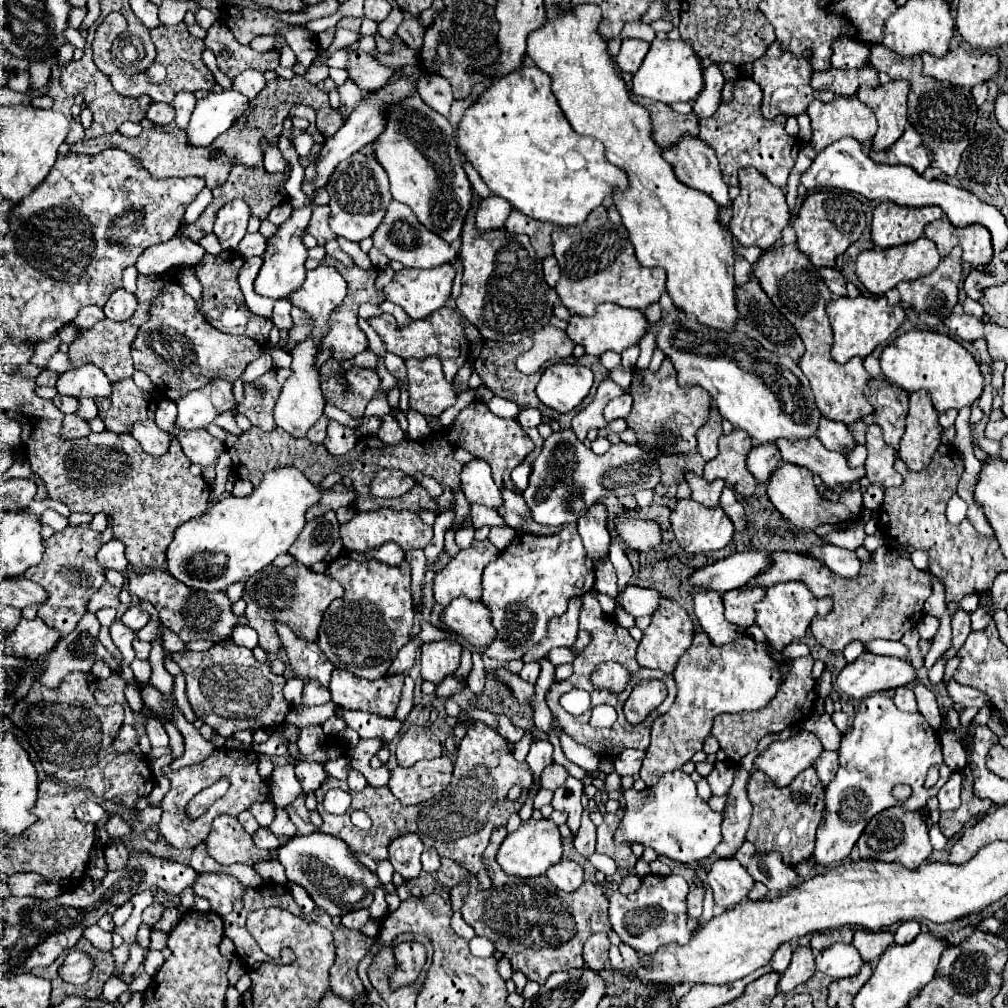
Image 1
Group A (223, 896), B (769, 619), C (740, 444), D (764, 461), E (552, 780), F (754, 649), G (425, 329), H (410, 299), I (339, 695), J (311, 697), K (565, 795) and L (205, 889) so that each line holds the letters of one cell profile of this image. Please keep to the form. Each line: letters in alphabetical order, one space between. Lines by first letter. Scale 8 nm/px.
A L
B
C
D
E
F
G
H
I
J
K

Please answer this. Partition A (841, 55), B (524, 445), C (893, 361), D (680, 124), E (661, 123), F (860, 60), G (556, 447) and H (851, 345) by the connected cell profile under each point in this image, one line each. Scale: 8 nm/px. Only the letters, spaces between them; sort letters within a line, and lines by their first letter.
A F
B
C
D E
G
H

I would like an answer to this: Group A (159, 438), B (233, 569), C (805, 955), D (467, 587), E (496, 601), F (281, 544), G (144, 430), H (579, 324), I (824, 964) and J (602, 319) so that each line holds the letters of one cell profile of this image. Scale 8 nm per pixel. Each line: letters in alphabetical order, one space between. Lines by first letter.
A G
B F
C
D
E
H J
I

